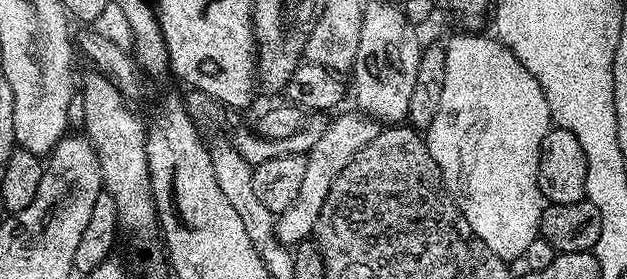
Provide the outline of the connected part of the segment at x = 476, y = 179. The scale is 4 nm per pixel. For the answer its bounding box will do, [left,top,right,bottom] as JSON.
[424,35,551,261]

